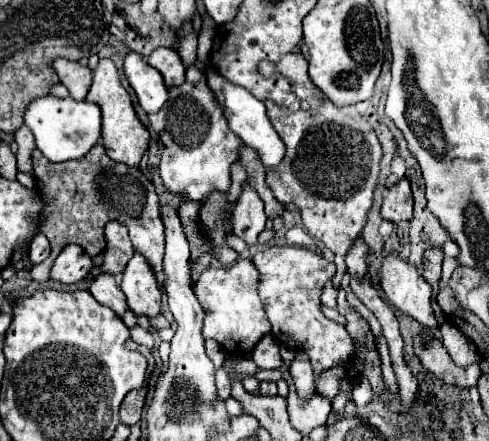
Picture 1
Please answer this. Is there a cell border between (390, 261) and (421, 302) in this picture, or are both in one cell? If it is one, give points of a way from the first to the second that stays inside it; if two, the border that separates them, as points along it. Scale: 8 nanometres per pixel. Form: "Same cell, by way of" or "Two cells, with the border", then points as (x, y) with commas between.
Same cell, by way of (405, 283)

